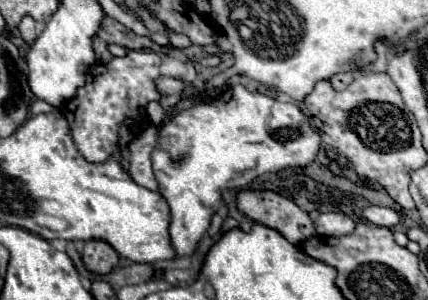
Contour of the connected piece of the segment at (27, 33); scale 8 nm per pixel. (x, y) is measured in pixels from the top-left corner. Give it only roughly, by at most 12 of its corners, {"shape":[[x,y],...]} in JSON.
{"shape":[[25,16],[19,24],[19,34],[27,44],[33,44],[35,22]]}

